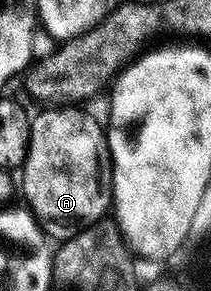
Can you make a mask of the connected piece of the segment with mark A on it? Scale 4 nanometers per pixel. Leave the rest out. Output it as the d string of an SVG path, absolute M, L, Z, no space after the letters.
M47 107L44 113L31 117L29 147L21 166L23 197L36 221L48 238L62 243L83 229L108 216L113 205L111 196L111 152L107 150L104 126L95 117L82 113L79 107Z

